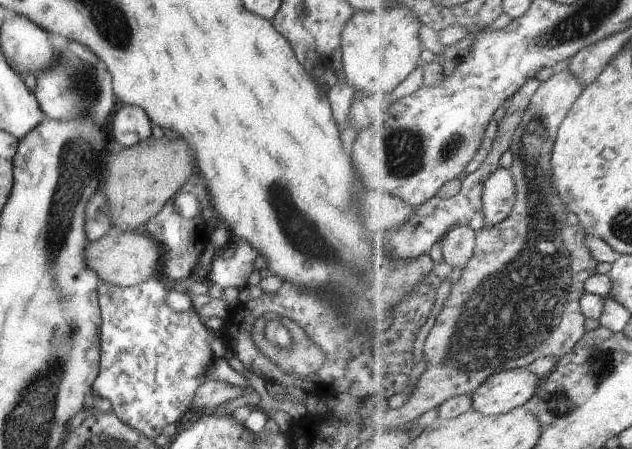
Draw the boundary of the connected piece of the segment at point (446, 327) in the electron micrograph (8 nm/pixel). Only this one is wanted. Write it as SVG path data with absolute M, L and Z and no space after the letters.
M563 66L561 72L555 73L551 78L543 82L538 92L533 96L531 105L529 105L527 111L525 111L523 119L515 132L515 138L510 149L514 153L514 162L510 170L514 175L514 182L516 183L516 204L514 205L512 214L504 222L496 226L491 226L490 228L485 228L477 235L476 248L472 260L467 264L467 267L462 269L461 277L453 286L451 294L445 300L441 312L436 317L435 325L433 325L426 337L423 346L423 355L420 358L421 379L419 379L419 383L415 385L412 399L411 396L407 394L398 402L387 405L371 406L367 414L366 421L368 424L377 425L377 427L383 427L383 425L385 425L387 428L400 428L401 426L414 425L417 419L424 413L438 408L449 398L463 394L474 394L477 388L481 387L490 375L507 369L516 370L517 368L527 367L527 365L531 365L533 361L537 361L537 359L541 359L541 357L553 356L559 360L565 357L565 355L584 338L586 334L585 331L587 331L587 329L585 329L586 315L582 310L580 299L584 297L586 291L585 282L587 279L598 273L596 270L598 262L593 259L591 251L589 251L587 245L585 245L585 235L587 233L584 227L579 223L567 225L567 215L569 215L568 207L564 199L558 196L558 191L554 188L554 183L552 182L552 151L556 137L558 136L558 131L564 119L568 117L569 111L572 110L573 104L580 98L580 95L584 94L584 89L584 85L581 85L581 82L576 78L576 75L572 73L569 67Z

